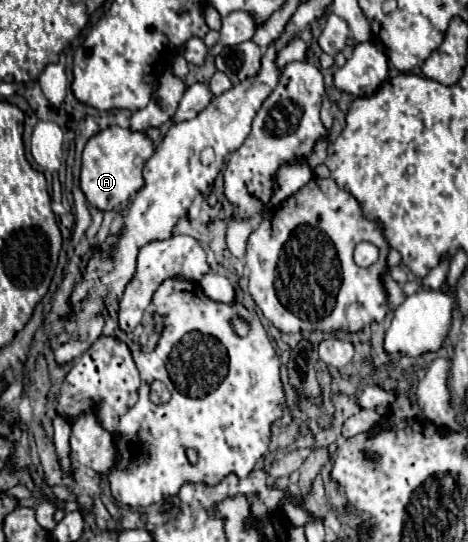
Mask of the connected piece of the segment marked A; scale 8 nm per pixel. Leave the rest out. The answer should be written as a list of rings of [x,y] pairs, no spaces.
[[[116,124],[92,136],[82,154],[82,174],[80,174],[80,188],[86,194],[86,200],[100,212],[126,208],[132,196],[144,186],[142,168],[152,154],[154,146],[146,134],[132,132]]]

